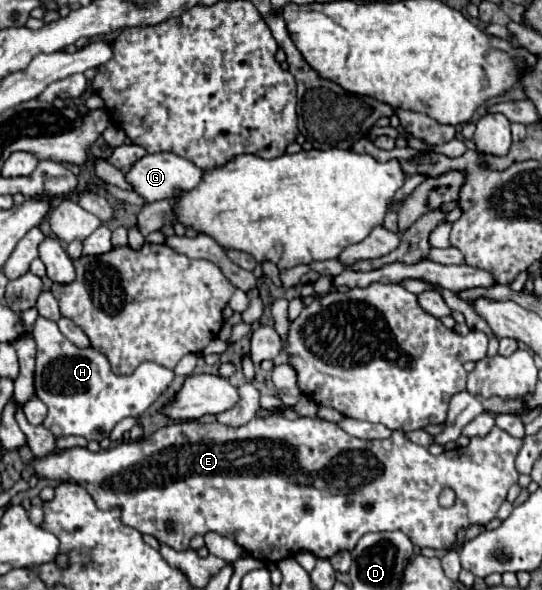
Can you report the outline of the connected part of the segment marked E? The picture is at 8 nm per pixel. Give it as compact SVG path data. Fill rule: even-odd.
M272 415L254 417L236 429L218 421L206 425L198 421L174 423L146 439L122 443L106 451L94 453L88 447L74 447L52 453L52 457L34 457L30 465L40 479L82 485L102 511L118 507L124 525L134 527L142 535L154 535L160 543L174 549L188 549L194 535L216 531L234 539L248 555L266 563L278 563L296 551L310 551L316 557L330 559L342 549L352 551L368 531L400 529L418 547L448 549L460 529L484 525L496 517L510 485L518 481L514 461L520 447L522 439L494 427L484 437L472 437L468 447L434 457L426 447L408 441L402 431L394 431L388 439L362 441L324 419L300 417L290 421ZM446 487L456 493L456 503L450 509L438 505L438 495ZM166 521L174 523L174 533L166 533Z

